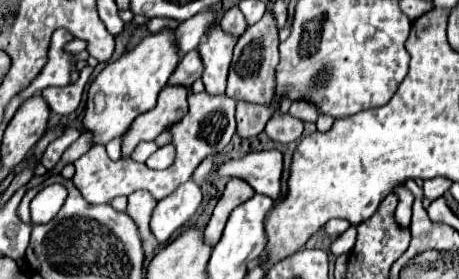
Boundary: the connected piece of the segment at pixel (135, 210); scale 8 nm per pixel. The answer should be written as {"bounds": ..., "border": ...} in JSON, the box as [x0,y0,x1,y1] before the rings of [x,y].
{"bounds":[128,191,158,259],"border":[[[134,191],[130,197],[128,197],[128,215],[136,221],[138,229],[140,229],[140,235],[142,235],[142,241],[146,243],[144,245],[144,251],[146,251],[146,259],[152,259],[154,257],[154,249],[158,245],[150,245],[150,239],[152,239],[152,231],[148,227],[148,221],[150,221],[150,213],[152,213],[152,207],[156,205],[154,197],[148,193],[148,191]]]}

